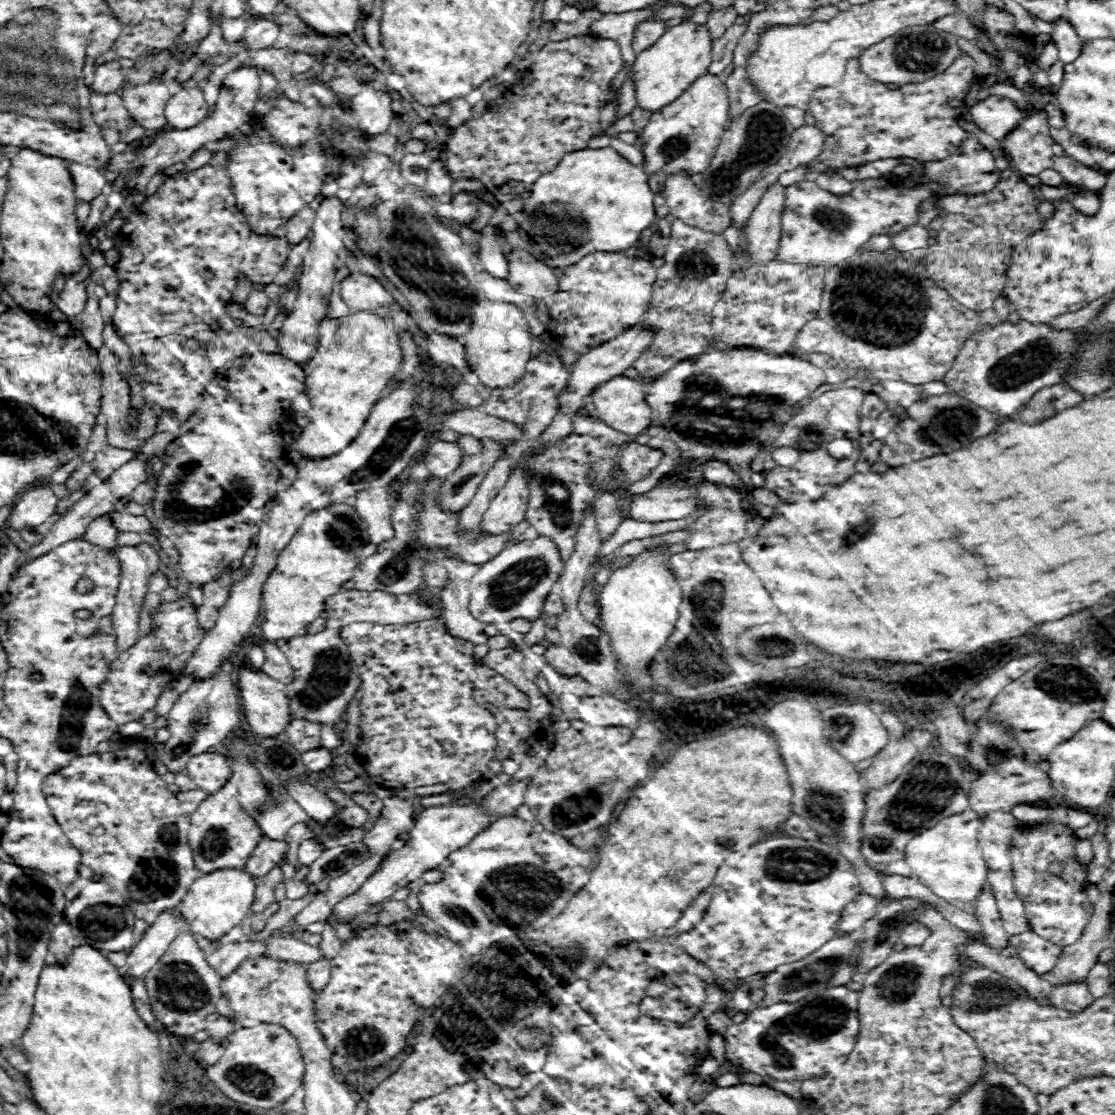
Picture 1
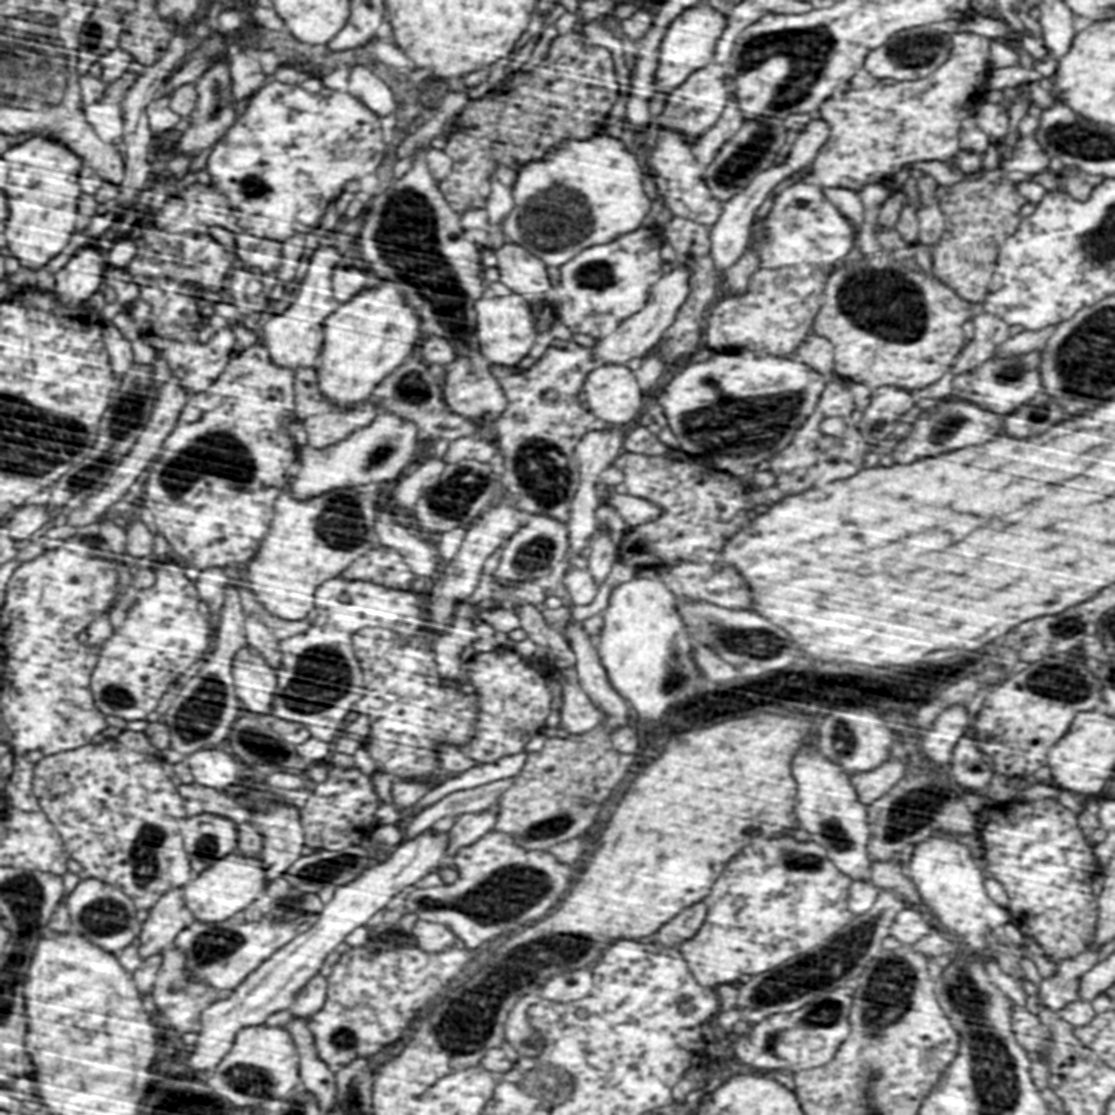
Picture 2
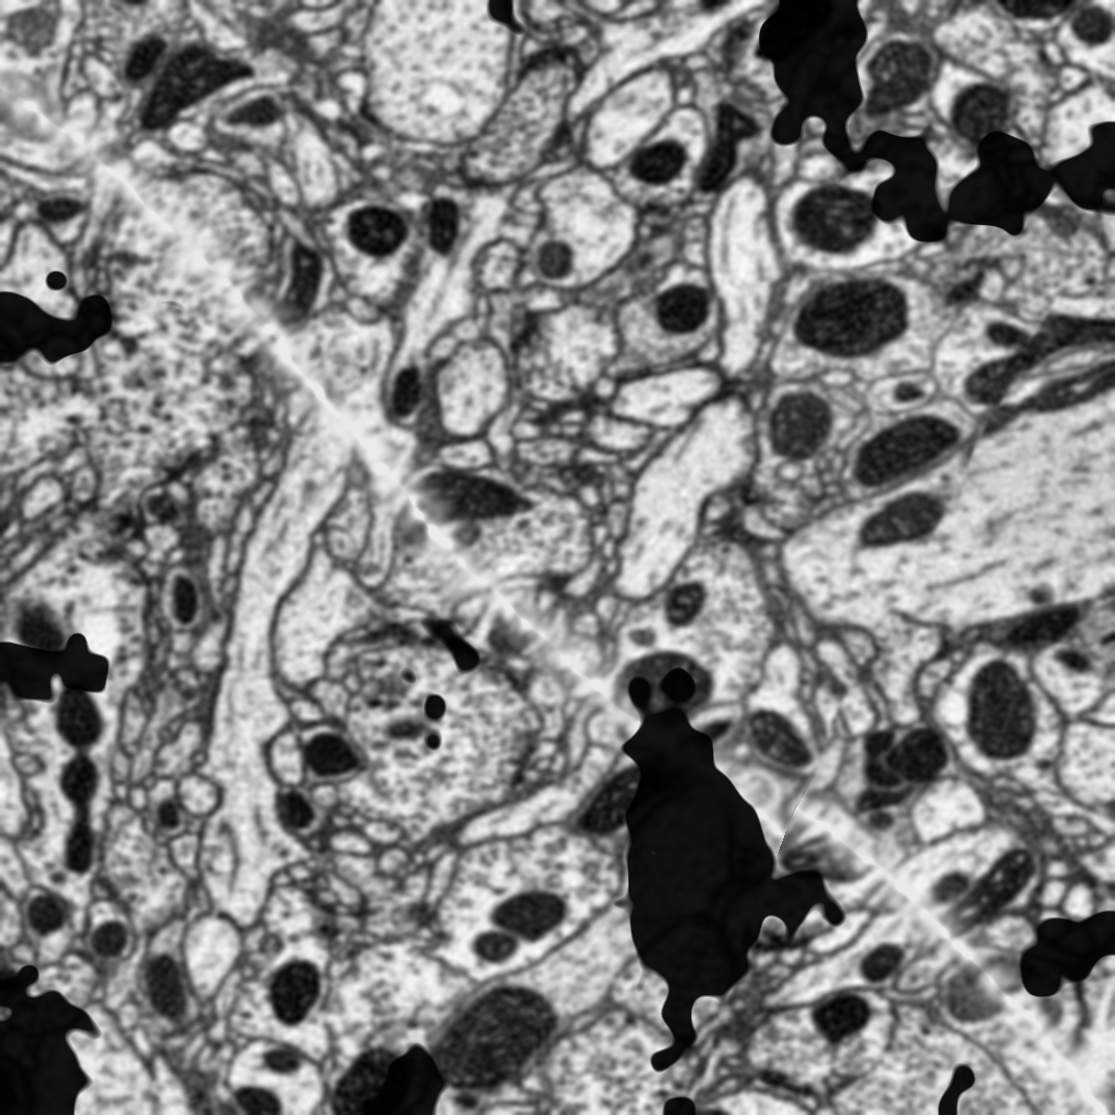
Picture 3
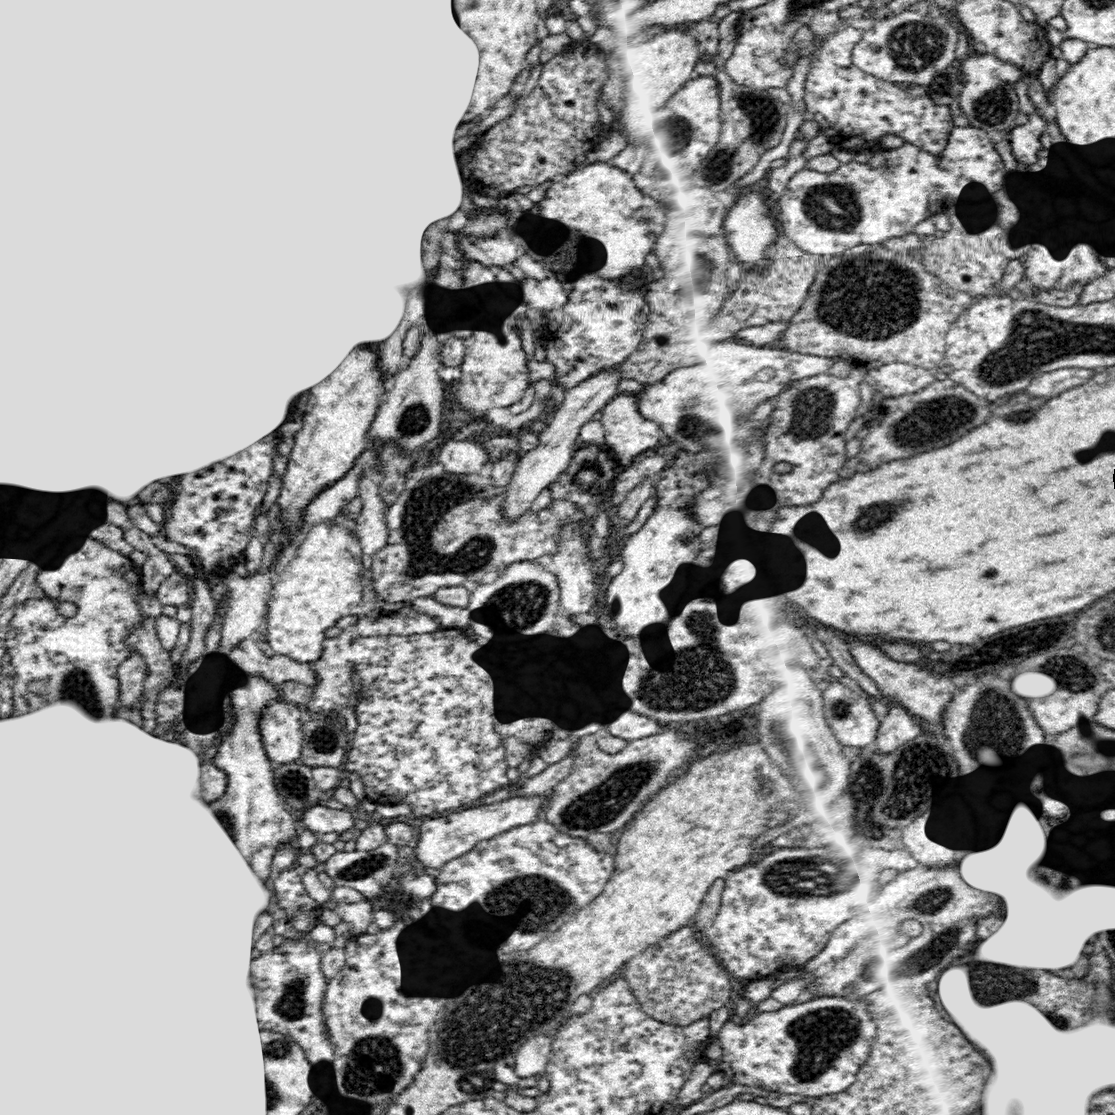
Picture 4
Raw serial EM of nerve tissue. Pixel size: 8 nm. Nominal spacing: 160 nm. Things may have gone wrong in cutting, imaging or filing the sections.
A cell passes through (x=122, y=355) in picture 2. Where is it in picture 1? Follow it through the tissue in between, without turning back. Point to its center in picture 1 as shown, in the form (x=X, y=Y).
(x=116, y=400)

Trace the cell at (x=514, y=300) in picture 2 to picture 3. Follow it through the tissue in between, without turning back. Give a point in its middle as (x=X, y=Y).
(x=473, y=386)

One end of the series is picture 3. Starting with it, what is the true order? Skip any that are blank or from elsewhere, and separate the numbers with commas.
3, 4, 1, 2

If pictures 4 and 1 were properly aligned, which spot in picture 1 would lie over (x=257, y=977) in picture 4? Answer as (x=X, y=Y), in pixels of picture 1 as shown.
(x=254, y=967)

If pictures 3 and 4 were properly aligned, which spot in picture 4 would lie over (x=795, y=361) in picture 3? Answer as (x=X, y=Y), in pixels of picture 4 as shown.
(x=804, y=342)

